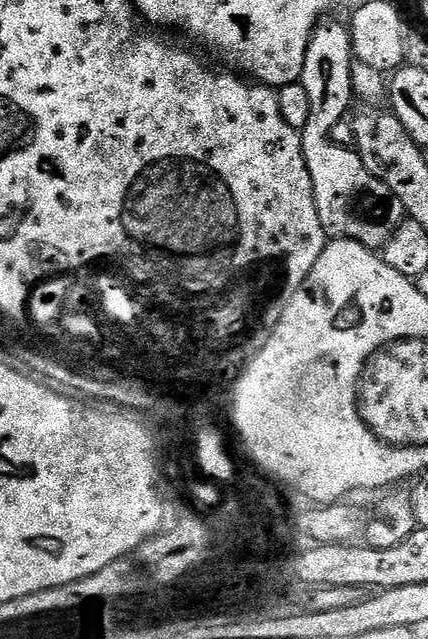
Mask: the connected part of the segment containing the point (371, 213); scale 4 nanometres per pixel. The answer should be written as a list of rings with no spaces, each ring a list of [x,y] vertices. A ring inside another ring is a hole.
[[[326,19],[318,23],[309,39],[307,54],[303,62],[300,84],[307,90],[311,104],[311,114],[307,126],[300,129],[303,158],[311,174],[311,186],[315,194],[315,210],[319,210],[319,222],[326,237],[335,240],[354,240],[364,248],[384,249],[393,237],[393,231],[403,219],[401,205],[393,198],[393,191],[367,166],[363,166],[361,155],[353,148],[336,145],[329,137],[331,128],[340,120],[346,119],[345,111],[355,100],[353,91],[353,39],[343,23]],[[326,23],[326,24],[325,24]]]

